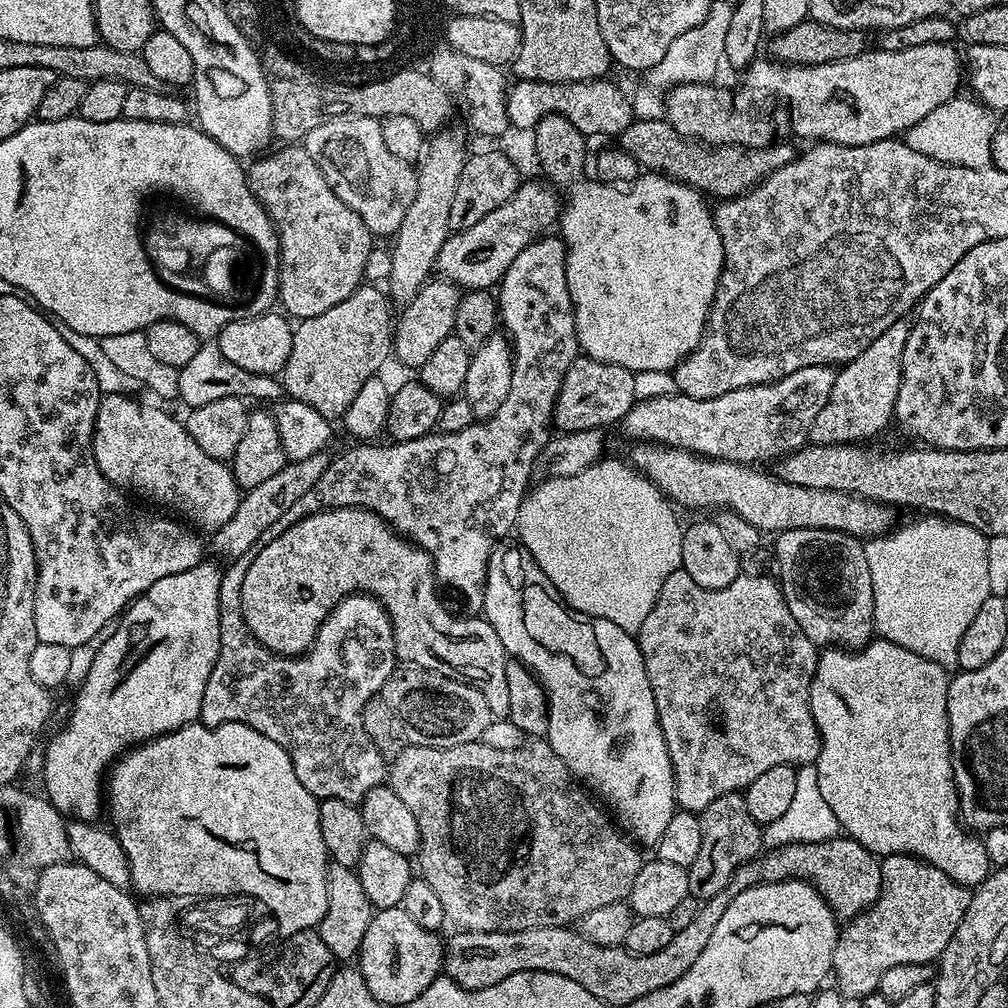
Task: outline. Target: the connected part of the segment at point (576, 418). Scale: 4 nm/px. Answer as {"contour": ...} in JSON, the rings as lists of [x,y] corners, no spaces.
{"contour":[[[583,354],[566,372],[562,390],[556,399],[552,419],[561,433],[581,432],[591,428],[607,429],[607,424],[623,421],[624,415],[636,405],[634,378],[636,373],[622,366],[603,364]]]}

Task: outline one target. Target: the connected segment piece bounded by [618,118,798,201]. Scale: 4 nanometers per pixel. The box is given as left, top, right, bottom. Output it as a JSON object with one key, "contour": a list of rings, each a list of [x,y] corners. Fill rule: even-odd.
{"contour":[[[664,118],[652,121],[633,119],[632,125],[620,133],[618,144],[640,163],[641,169],[671,176],[709,197],[716,196],[717,201],[733,200],[743,192],[749,192],[798,155],[797,149],[779,142],[773,142],[767,148],[743,148],[740,144],[709,146],[678,134],[678,130],[674,130]]]}

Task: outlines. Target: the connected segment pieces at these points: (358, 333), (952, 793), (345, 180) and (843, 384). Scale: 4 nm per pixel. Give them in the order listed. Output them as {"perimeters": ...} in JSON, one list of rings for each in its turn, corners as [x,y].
{"perimeters":[[[[361,286],[350,294],[350,298],[338,302],[338,306],[330,306],[323,314],[314,314],[314,318],[299,321],[292,329],[292,345],[290,358],[286,358],[286,366],[282,373],[284,388],[289,397],[298,402],[306,402],[306,406],[314,406],[318,414],[322,414],[329,422],[336,422],[343,417],[344,411],[358,398],[358,390],[367,380],[373,379],[376,372],[388,356],[393,355],[392,333],[394,331],[394,311],[389,297],[379,287]]],[[[876,638],[859,650],[825,647],[816,661],[816,673],[810,690],[810,710],[814,714],[814,722],[820,731],[820,757],[816,759],[814,767],[818,774],[818,786],[822,789],[822,798],[826,798],[830,810],[834,810],[834,818],[838,818],[841,829],[853,840],[866,846],[866,850],[875,852],[881,858],[894,854],[916,856],[919,860],[925,860],[927,864],[938,866],[938,870],[954,878],[954,882],[965,886],[975,886],[988,879],[990,865],[983,839],[971,831],[968,833],[960,829],[961,821],[958,817],[961,815],[962,796],[961,793],[956,793],[958,785],[952,774],[952,739],[948,729],[948,711],[946,710],[949,679],[949,673],[942,666],[938,666],[938,662],[930,662],[910,650],[902,650],[902,646],[889,640]]],[[[335,116],[333,120],[324,120],[314,130],[305,134],[302,147],[308,151],[310,158],[322,170],[326,182],[332,188],[362,222],[371,230],[373,237],[388,236],[395,237],[396,231],[402,226],[402,218],[406,218],[406,210],[410,210],[410,202],[414,202],[416,193],[416,168],[402,158],[394,158],[382,138],[380,121],[365,116]]],[[[907,319],[882,330],[858,358],[848,361],[836,372],[833,392],[822,412],[814,419],[808,439],[813,444],[860,444],[868,442],[894,420],[898,386],[902,378],[902,354],[912,329]]]]}

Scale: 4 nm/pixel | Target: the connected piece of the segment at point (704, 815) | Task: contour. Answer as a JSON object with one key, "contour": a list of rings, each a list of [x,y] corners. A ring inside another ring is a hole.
{"contour":[[[740,792],[722,794],[722,798],[714,798],[710,806],[699,813],[702,826],[702,847],[698,850],[698,858],[689,866],[688,894],[691,899],[703,902],[714,898],[714,894],[728,891],[728,883],[732,875],[742,865],[755,861],[762,852],[762,828],[750,818],[750,810],[746,810],[746,802]]]}

